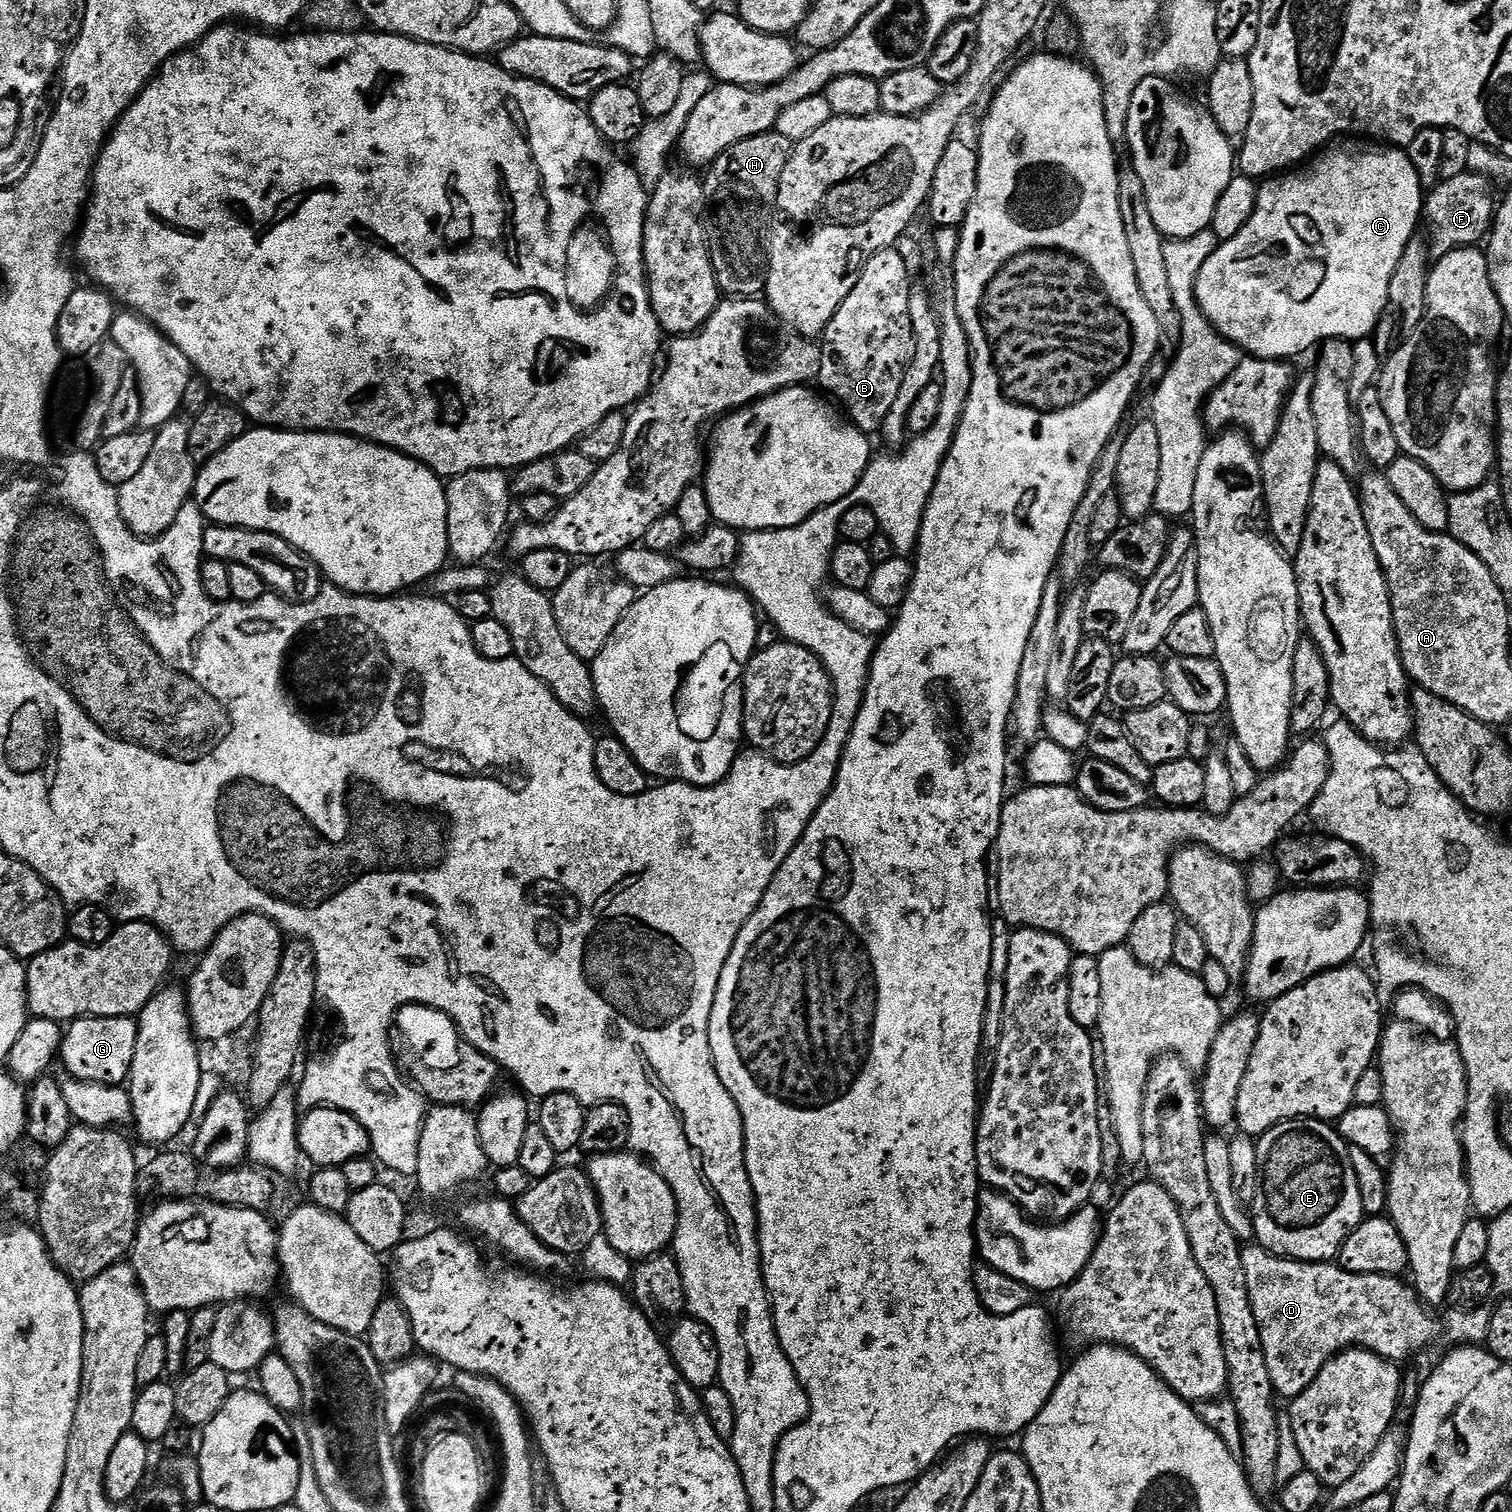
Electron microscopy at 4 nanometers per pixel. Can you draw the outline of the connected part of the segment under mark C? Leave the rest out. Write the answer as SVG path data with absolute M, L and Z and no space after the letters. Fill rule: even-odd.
M1348 138L1343 142L1333 143L1325 147L1315 158L1309 159L1303 166L1287 174L1265 179L1259 185L1256 193L1256 210L1248 225L1234 238L1223 241L1213 256L1207 258L1205 265L1197 274L1196 301L1213 327L1231 340L1237 348L1262 360L1288 362L1293 359L1291 356L1300 356L1303 352L1310 351L1315 344L1320 346L1330 340L1357 342L1371 337L1379 326L1380 320L1385 317L1391 276L1407 244L1417 235L1416 223L1418 225L1421 223L1425 199L1426 192L1420 187L1418 170L1414 170L1414 162L1410 162L1408 153L1403 147L1385 146L1380 142L1365 142L1360 138Z

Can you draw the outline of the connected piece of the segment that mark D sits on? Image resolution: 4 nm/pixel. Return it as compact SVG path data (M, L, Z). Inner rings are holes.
M1259 1246L1251 1247L1245 1247L1240 1257L1246 1270L1246 1286L1250 1290L1254 1318L1262 1334L1266 1370L1270 1370L1270 1382L1277 1397L1300 1396L1302 1390L1306 1390L1310 1382L1318 1378L1322 1366L1348 1348L1365 1348L1368 1352L1377 1352L1386 1360L1400 1362L1411 1350L1412 1344L1416 1348L1424 1348L1436 1334L1438 1336L1438 1320L1431 1316L1433 1313L1419 1299L1412 1298L1409 1304L1396 1300L1404 1292L1397 1277L1348 1272L1336 1262L1310 1264L1306 1260L1274 1256Z

